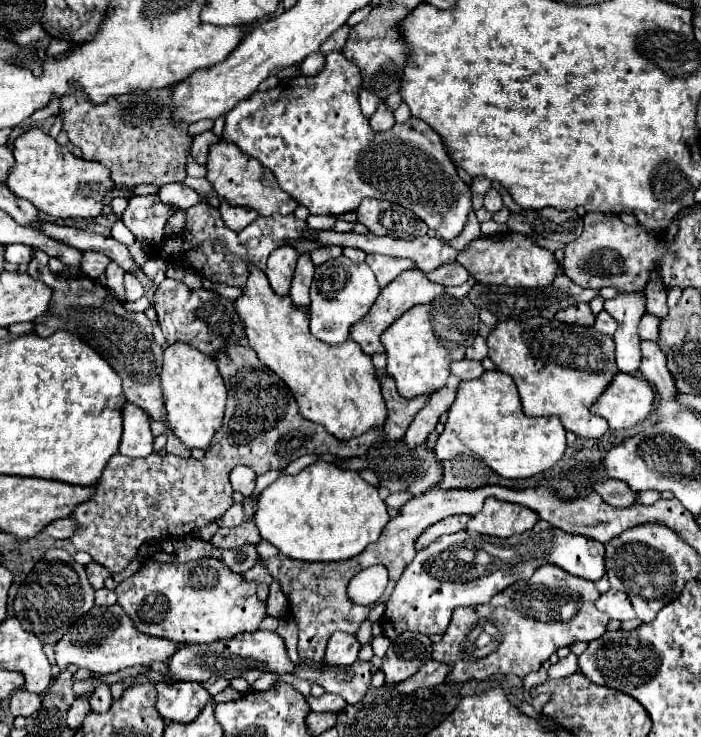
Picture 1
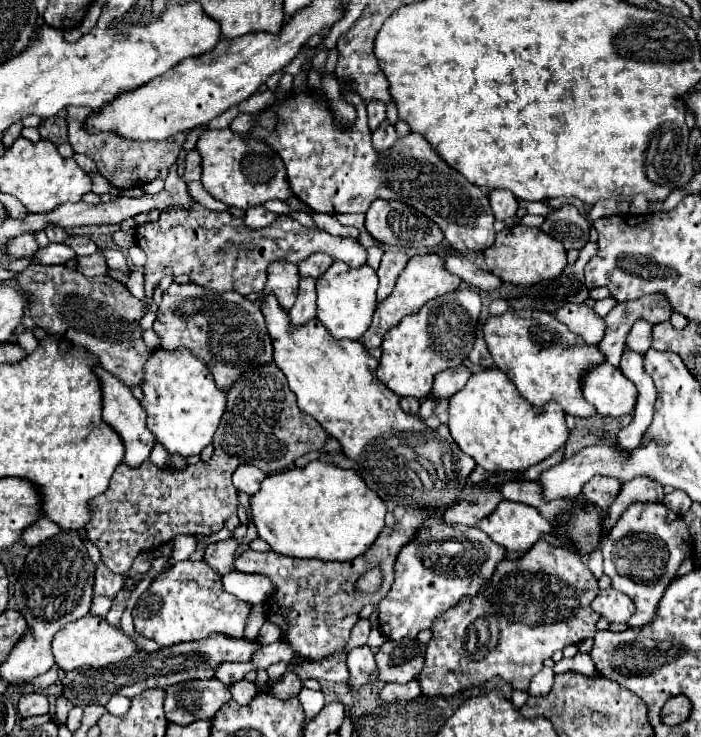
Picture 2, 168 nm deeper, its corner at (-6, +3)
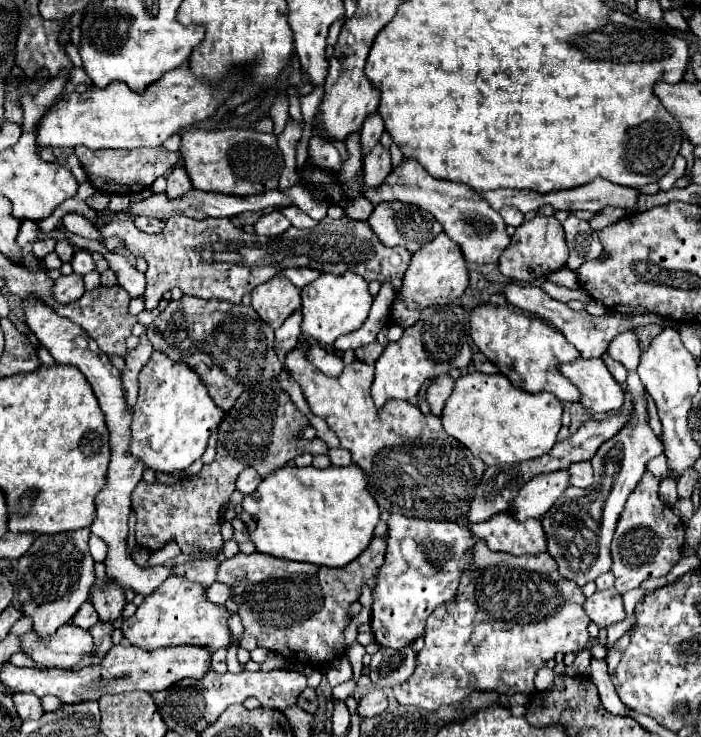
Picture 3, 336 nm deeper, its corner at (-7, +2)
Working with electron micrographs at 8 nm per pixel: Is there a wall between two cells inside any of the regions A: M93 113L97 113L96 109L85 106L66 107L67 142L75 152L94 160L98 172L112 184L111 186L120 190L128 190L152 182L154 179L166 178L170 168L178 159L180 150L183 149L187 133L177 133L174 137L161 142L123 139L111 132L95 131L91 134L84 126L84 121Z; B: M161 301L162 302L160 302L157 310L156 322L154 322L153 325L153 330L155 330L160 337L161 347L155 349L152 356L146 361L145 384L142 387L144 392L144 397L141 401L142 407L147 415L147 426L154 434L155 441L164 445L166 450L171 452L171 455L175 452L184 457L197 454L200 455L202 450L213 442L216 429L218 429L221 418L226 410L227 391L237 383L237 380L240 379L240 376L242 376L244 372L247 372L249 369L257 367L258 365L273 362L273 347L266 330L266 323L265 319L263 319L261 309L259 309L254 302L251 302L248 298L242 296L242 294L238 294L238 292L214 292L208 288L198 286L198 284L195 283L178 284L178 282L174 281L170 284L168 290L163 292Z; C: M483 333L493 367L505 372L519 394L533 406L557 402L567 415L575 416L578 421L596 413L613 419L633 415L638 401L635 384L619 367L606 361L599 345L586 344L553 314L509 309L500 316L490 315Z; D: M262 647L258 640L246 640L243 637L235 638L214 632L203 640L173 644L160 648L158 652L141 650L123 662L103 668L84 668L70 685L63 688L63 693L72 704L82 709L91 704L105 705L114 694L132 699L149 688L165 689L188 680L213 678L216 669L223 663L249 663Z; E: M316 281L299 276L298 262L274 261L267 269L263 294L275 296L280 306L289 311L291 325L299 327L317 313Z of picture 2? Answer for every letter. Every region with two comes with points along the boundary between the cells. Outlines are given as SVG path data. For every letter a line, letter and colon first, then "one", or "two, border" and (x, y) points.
A: one
B: two, border (160, 347), (173, 350), (182, 346), (190, 350), (206, 364), (215, 385), (226, 393)
C: two, border (606, 362), (596, 364), (581, 380), (582, 395), (597, 412)
D: one
E: two, border (301, 277), (298, 282), (296, 297), (289, 310)

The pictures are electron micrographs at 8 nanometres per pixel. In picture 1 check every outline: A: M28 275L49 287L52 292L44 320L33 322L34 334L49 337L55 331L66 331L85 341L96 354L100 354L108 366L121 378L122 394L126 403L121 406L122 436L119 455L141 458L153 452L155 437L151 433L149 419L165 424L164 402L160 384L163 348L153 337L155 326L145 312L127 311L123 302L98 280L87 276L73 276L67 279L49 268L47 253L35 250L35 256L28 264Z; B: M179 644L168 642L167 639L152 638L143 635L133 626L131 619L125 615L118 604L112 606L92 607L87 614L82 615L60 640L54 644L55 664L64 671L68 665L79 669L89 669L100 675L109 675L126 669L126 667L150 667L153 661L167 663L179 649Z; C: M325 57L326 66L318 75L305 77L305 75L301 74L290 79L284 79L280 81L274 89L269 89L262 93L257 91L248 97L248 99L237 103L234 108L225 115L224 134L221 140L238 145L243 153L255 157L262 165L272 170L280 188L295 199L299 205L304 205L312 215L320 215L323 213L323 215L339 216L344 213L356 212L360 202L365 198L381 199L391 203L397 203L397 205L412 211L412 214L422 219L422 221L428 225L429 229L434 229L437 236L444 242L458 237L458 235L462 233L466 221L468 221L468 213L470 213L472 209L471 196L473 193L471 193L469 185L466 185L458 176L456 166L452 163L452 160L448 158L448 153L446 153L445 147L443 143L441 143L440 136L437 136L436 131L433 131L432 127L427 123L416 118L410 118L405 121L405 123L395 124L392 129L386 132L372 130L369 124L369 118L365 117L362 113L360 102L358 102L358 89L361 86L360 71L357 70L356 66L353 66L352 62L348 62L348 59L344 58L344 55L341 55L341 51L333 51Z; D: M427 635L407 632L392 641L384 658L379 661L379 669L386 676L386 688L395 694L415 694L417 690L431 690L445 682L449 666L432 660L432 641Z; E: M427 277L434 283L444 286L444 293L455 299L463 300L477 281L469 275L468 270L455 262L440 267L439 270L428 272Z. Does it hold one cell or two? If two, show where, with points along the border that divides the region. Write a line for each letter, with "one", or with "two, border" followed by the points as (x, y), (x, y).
A: two, border (127, 400), (139, 406), (150, 418)
B: one
C: one
D: two, border (431, 660), (427, 660), (401, 682), (386, 686)
E: two, border (469, 275), (461, 284), (444, 286)

